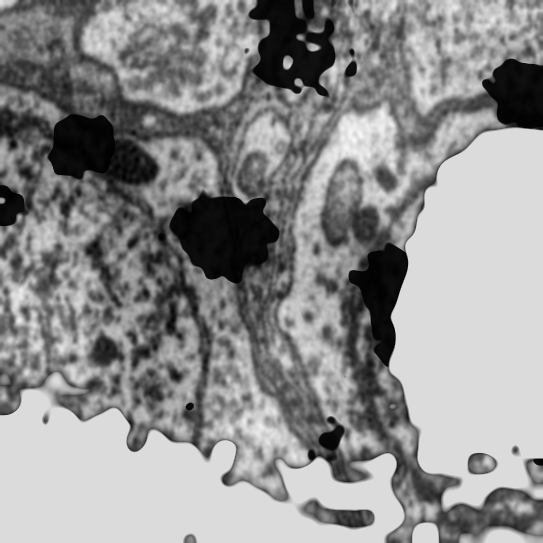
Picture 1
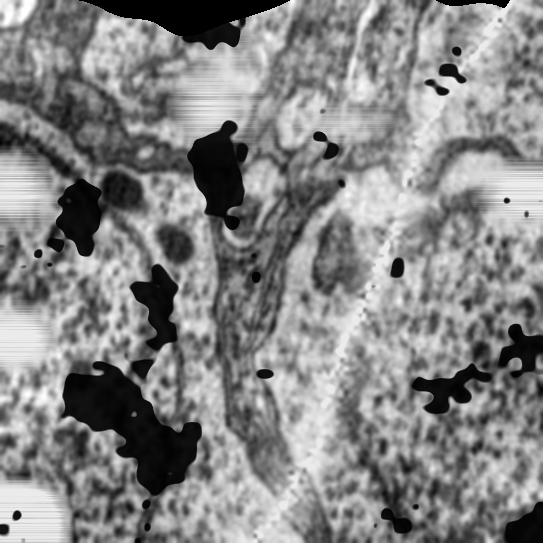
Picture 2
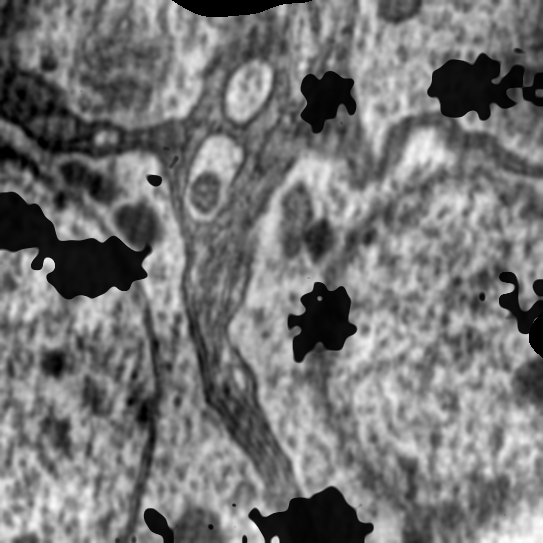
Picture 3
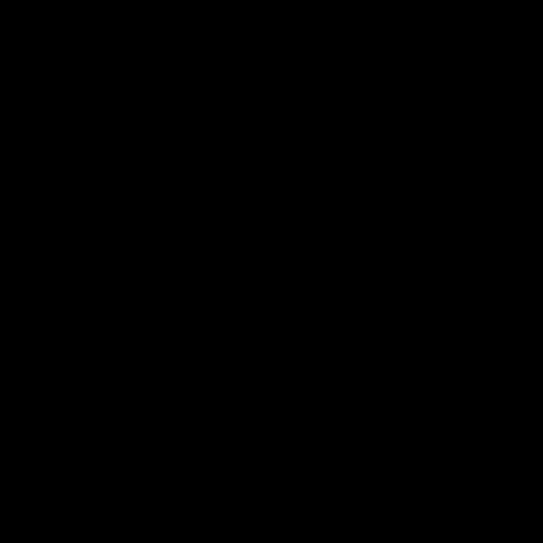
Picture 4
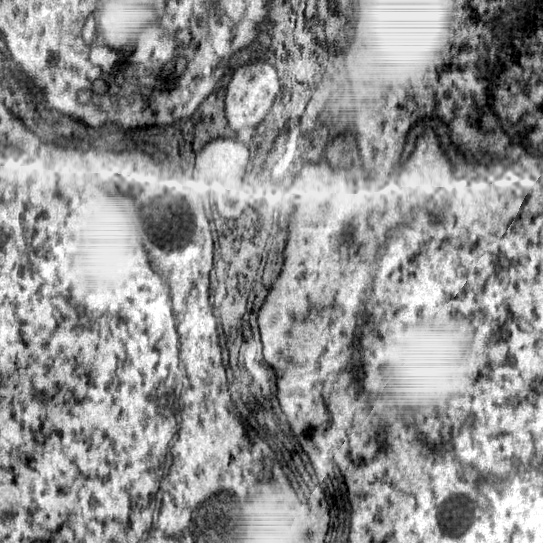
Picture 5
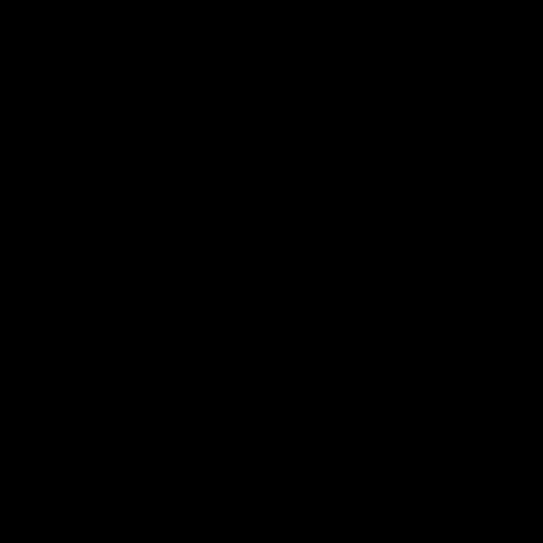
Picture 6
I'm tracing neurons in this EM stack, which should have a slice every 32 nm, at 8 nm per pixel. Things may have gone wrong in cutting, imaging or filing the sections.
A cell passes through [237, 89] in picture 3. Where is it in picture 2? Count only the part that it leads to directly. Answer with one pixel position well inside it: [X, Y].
[303, 112]

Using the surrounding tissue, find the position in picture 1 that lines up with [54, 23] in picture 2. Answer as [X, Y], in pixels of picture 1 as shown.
[45, 0]

